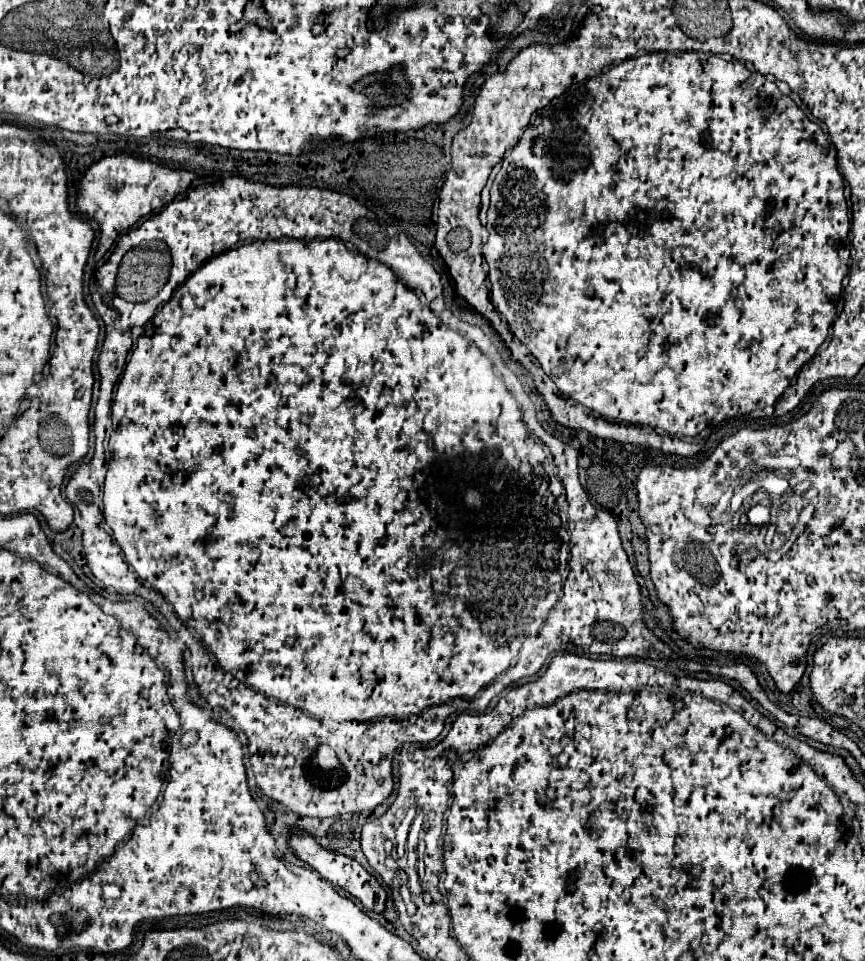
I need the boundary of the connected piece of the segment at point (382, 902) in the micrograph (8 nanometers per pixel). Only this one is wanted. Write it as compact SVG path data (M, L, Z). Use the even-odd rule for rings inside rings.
M296 830L296 832L292 834L290 846L294 848L294 852L296 852L306 864L310 864L318 874L322 874L322 878L326 878L326 880L332 882L334 886L346 890L346 892L352 894L354 898L358 898L366 910L372 910L372 912L376 912L376 914L384 914L384 910L386 910L386 892L384 892L384 888L382 888L382 886L378 884L378 880L376 880L374 876L370 876L356 860L352 860L352 858L344 856L344 854L336 854L336 852L328 852L328 850L320 848L318 842L316 842L310 834L306 834L306 832L302 832L302 830Z

